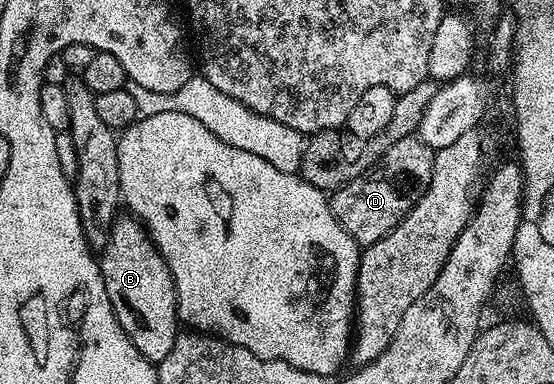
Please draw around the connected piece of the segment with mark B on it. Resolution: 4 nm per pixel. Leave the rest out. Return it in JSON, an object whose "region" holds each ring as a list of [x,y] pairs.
{"region":[[[124,214],[112,223],[98,263],[116,321],[126,330],[134,346],[138,346],[138,354],[153,362],[166,358],[178,335],[176,287],[162,254],[137,217]]]}

